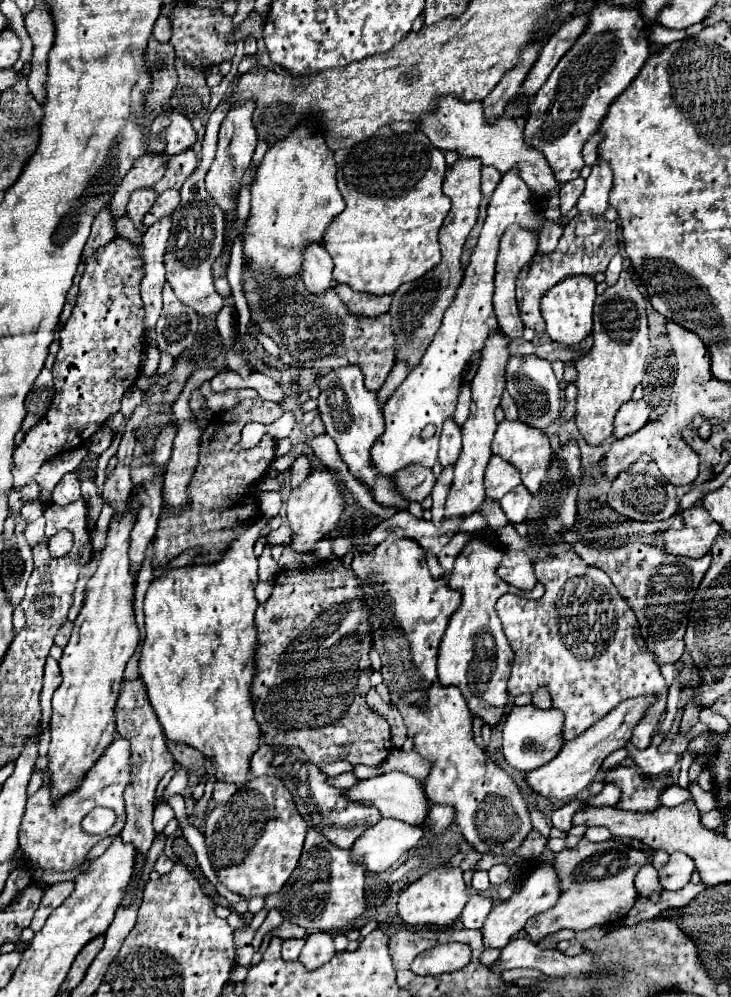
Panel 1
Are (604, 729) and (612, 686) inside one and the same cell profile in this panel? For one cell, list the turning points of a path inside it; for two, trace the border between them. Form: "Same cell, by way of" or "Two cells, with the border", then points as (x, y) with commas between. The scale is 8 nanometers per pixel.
Two cells, with the border (567, 741), (571, 741), (584, 733), (584, 731), (587, 731), (596, 721), (608, 715), (622, 701), (652, 692)

